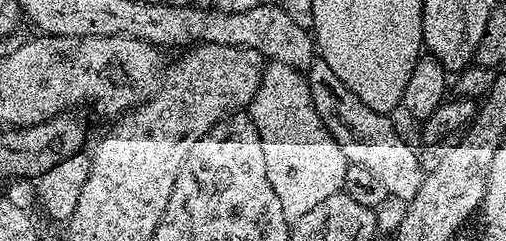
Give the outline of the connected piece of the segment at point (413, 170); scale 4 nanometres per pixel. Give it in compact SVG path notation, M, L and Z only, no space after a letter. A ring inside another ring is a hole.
M316 60L311 66L306 67L304 73L308 92L312 96L312 104L324 128L332 136L332 140L340 144L340 152L344 152L347 163L360 168L368 168L368 172L374 173L384 183L387 195L394 197L395 194L396 197L402 198L401 200L414 198L416 192L420 192L424 165L422 166L421 160L418 159L417 152L402 139L401 132L394 127L393 117L390 114L379 114L378 111L368 108L368 104L364 104L364 100L360 100L360 96L356 96L352 88L348 88L348 84L344 84L344 80L340 80L340 76L336 76L336 72L332 72L332 68L328 68L328 64L324 61Z

